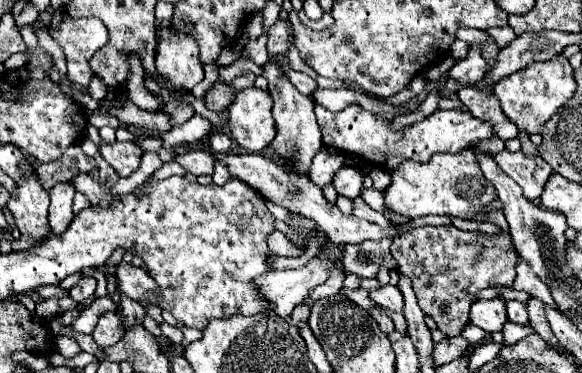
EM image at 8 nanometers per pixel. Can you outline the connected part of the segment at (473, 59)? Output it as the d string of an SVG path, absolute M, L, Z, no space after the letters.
M472 44L472 50L468 54L468 58L458 60L450 70L448 70L448 78L456 80L460 86L474 86L482 80L482 76L486 74L486 70L490 68L490 64L480 58L480 44Z

